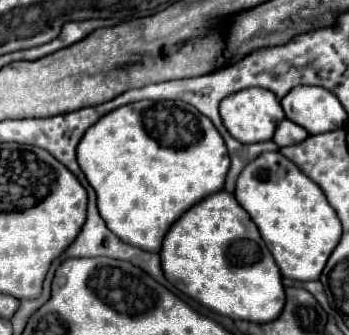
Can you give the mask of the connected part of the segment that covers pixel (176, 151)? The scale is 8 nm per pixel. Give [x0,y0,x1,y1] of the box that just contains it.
[76,100,230,252]

